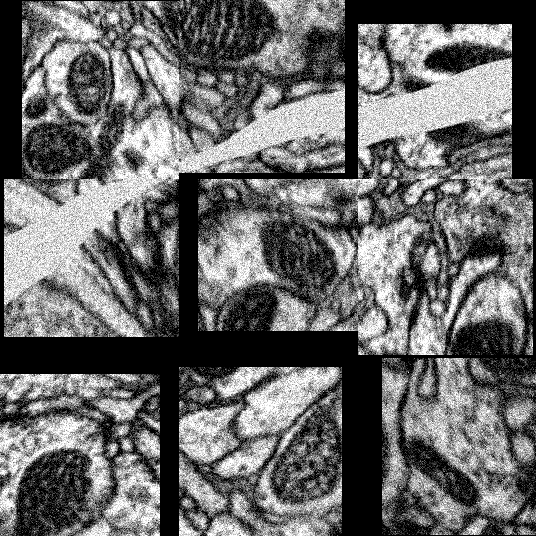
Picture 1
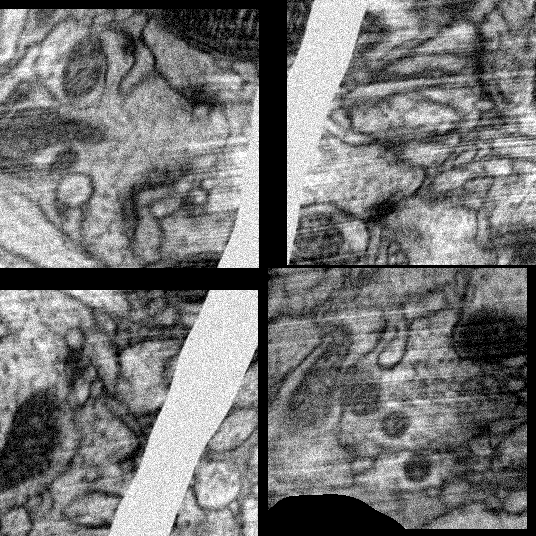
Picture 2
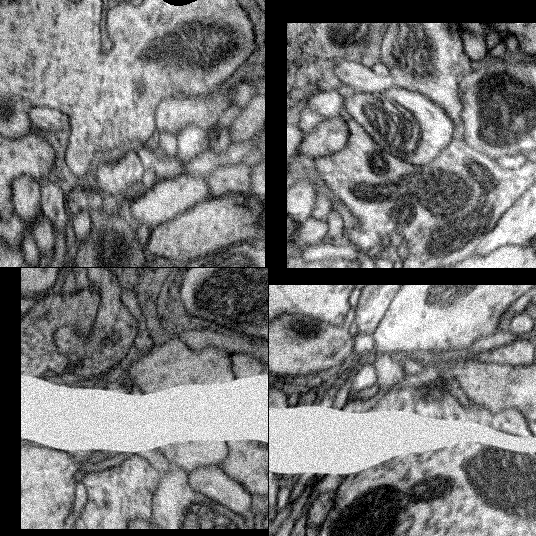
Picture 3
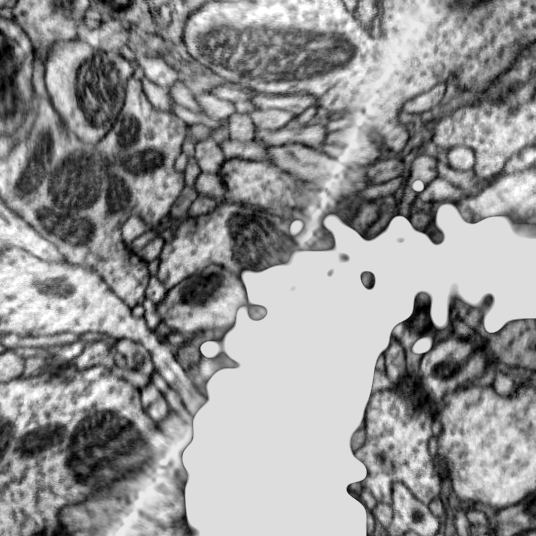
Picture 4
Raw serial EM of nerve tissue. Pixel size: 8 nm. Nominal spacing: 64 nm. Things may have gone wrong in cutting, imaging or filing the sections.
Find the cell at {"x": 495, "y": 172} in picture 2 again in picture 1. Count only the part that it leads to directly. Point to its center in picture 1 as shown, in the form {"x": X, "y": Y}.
{"x": 454, "y": 187}

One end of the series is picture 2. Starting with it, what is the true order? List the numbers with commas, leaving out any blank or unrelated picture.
2, 1, 4, 3

